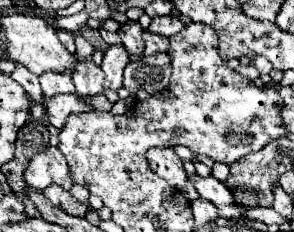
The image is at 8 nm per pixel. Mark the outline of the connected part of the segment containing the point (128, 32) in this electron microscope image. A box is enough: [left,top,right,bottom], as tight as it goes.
[120,23,144,55]

